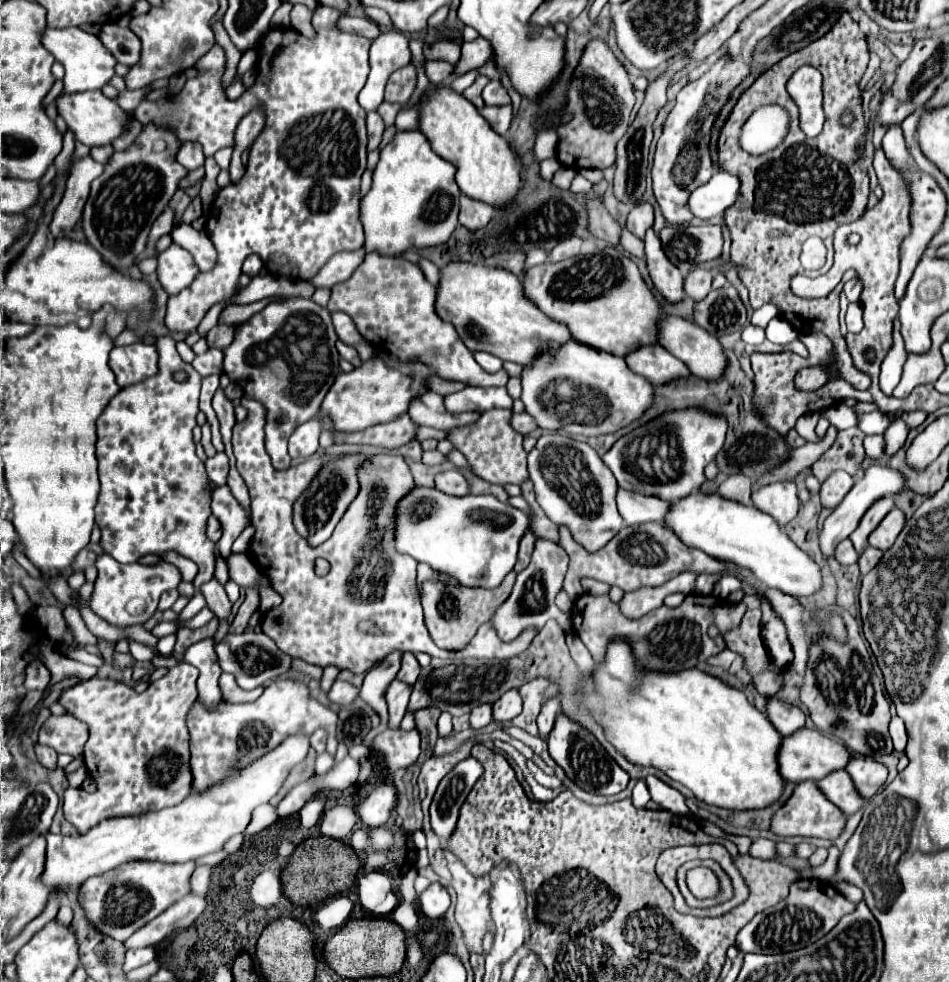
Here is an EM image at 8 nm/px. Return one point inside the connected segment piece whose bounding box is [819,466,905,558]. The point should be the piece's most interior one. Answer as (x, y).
(878, 481)

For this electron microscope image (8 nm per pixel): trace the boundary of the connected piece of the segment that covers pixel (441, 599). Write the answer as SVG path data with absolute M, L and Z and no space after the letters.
M509 572L501 586L493 590L485 588L467 588L467 586L457 586L457 582L449 578L441 580L429 580L423 582L421 586L421 604L425 610L425 626L433 638L433 642L439 648L445 650L461 650L469 644L469 640L475 636L477 628L487 622L495 610L509 598L513 584L515 584L515 572Z

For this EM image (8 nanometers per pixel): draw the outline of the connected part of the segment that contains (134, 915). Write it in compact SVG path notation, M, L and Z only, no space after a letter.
M129 862L127 866L119 866L109 874L101 874L101 878L89 878L89 882L81 886L77 900L85 910L85 918L99 934L113 940L125 940L171 904L189 894L189 876L193 870L193 862Z

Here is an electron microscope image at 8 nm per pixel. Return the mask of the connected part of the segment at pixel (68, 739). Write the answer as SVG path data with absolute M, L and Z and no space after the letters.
M65 712L61 716L49 716L39 730L39 742L55 748L59 754L69 754L73 758L83 756L83 746L89 738L89 728L85 722Z

